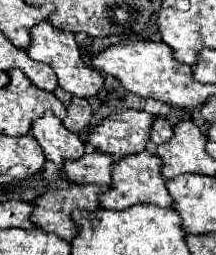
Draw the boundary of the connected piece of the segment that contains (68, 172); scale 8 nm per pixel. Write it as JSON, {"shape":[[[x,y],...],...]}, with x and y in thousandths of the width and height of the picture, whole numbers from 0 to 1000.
{"shape":[[[472,596],[389,604],[370,627],[296,627],[287,690],[343,722],[509,722],[528,620]]]}

